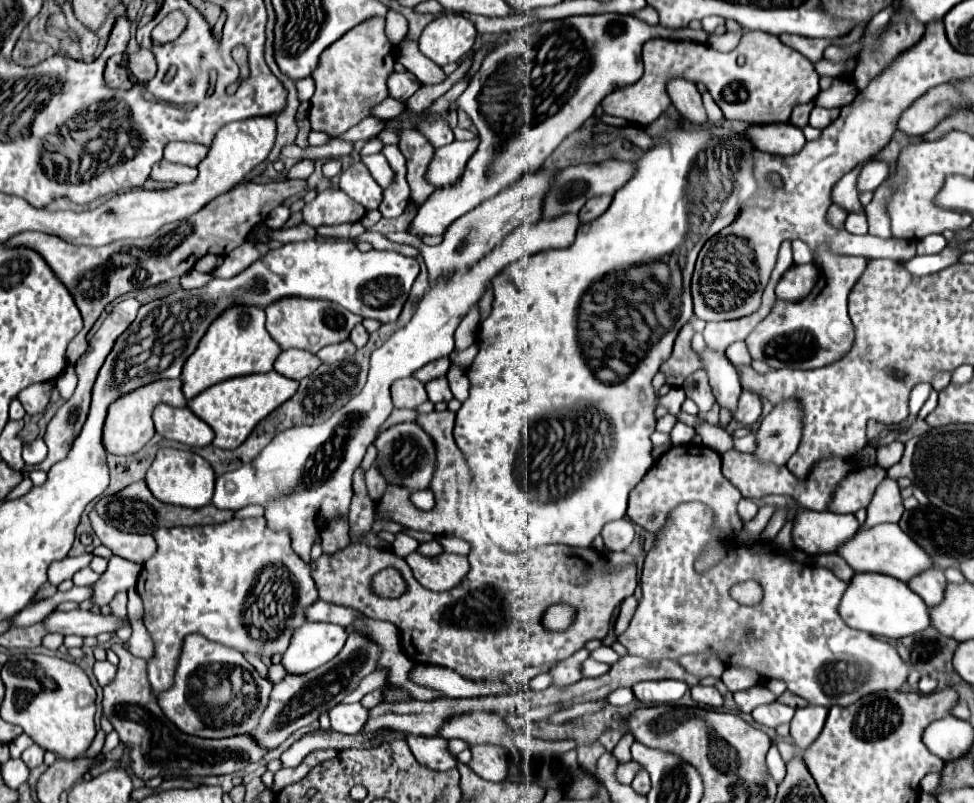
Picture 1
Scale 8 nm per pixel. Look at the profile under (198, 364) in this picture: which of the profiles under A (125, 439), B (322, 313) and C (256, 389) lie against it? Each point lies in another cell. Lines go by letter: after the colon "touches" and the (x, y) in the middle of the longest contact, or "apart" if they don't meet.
A: touches (181, 389)
B: touches (268, 332)
C: touches (229, 379)

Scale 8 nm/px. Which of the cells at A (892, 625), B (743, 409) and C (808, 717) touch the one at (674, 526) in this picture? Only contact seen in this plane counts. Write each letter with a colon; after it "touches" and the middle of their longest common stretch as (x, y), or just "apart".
A: touches (839, 606)
B: apart
C: touches (819, 705)

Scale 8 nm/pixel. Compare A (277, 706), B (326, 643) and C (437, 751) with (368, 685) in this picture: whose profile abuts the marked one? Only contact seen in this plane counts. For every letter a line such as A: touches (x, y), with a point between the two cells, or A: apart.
A: touches (359, 683)
B: apart
C: apart

